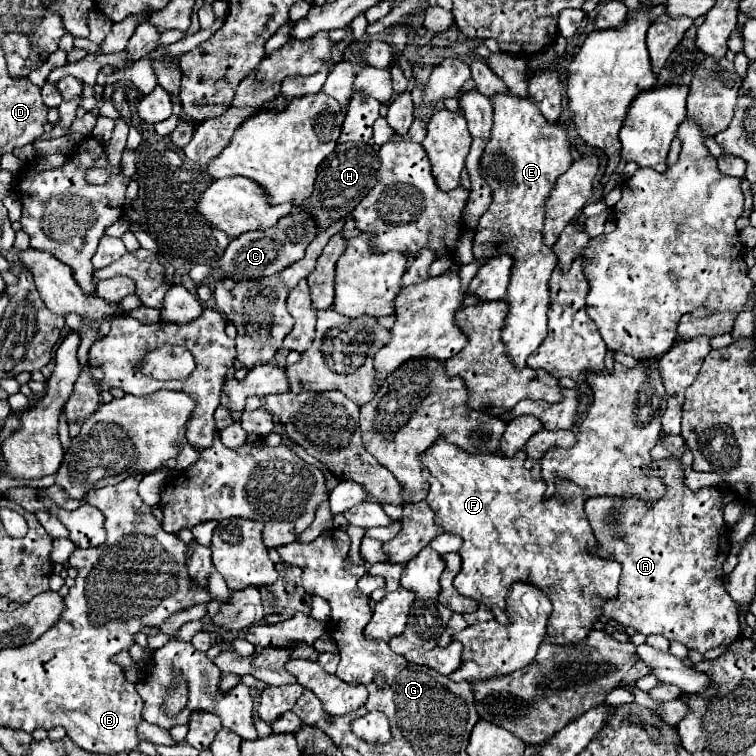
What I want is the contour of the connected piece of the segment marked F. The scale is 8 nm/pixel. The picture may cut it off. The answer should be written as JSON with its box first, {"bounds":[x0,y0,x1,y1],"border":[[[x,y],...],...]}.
{"bounds":[422,437,620,645],"border":[[[440,437],[438,443],[422,455],[422,463],[430,471],[430,491],[426,501],[434,509],[435,523],[446,529],[446,533],[460,535],[464,541],[458,551],[460,557],[464,557],[462,569],[454,579],[458,593],[476,601],[480,595],[480,601],[492,607],[498,623],[510,623],[506,615],[506,595],[510,585],[520,581],[532,583],[550,597],[553,605],[547,628],[548,637],[552,637],[550,643],[574,645],[584,641],[602,615],[602,603],[618,597],[620,565],[588,553],[588,545],[596,541],[584,515],[586,499],[580,495],[580,487],[560,479],[556,495],[544,499],[546,483],[544,479],[536,481],[530,471],[524,469],[524,451],[518,451],[512,459],[502,455],[468,455],[460,451],[460,447],[446,443],[444,437]]]}

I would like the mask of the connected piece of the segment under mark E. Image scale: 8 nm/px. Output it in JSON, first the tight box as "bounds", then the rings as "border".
{"bounds":[474,93,572,369],"border":[[[510,93],[492,97],[494,127],[492,139],[482,155],[482,175],[494,191],[490,209],[480,217],[474,235],[474,257],[490,259],[498,255],[512,257],[510,285],[506,293],[508,315],[502,327],[502,341],[506,355],[516,369],[526,367],[526,357],[546,337],[548,325],[548,279],[556,269],[556,255],[550,247],[542,245],[544,203],[556,179],[572,165],[570,141],[560,125],[550,125],[532,99],[518,99]]]}

